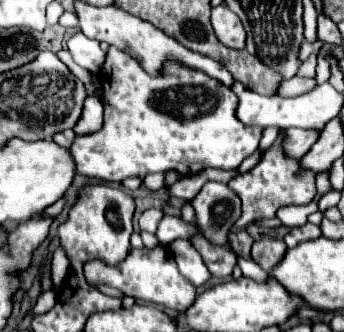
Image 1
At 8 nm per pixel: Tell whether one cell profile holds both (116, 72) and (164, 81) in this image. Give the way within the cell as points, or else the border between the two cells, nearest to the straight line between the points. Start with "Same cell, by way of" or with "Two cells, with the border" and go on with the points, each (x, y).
Same cell, by way of (125, 72), (142, 77)

